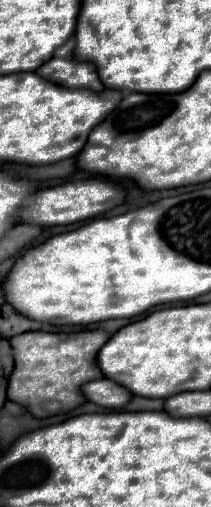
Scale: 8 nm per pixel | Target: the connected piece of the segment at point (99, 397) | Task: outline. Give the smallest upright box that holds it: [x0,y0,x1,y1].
[82,379,132,409]

